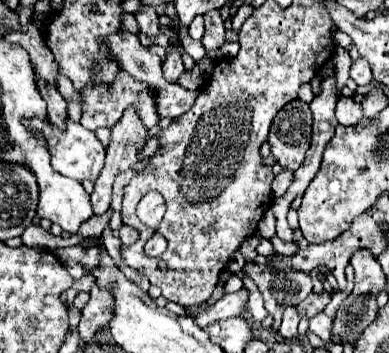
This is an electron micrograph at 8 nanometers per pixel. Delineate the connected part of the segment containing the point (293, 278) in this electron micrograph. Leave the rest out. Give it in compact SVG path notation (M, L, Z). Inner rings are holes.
M262 264L256 268L256 272L248 274L254 278L264 296L264 308L274 318L272 330L278 332L284 308L300 304L312 292L312 278L304 272L270 272Z

